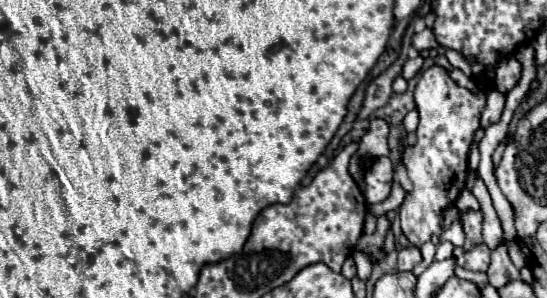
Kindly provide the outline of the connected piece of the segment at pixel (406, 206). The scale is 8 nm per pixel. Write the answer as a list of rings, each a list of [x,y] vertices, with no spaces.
[[[432,65],[422,73],[414,89],[414,99],[420,113],[416,131],[418,141],[414,147],[406,147],[404,153],[404,163],[414,189],[406,193],[400,205],[400,223],[406,239],[420,249],[434,233],[440,235],[444,231],[442,211],[454,205],[460,191],[466,187],[470,171],[468,151],[472,145],[472,135],[480,127],[480,115],[486,107],[486,93],[470,93],[466,87],[456,85],[444,67]]]

